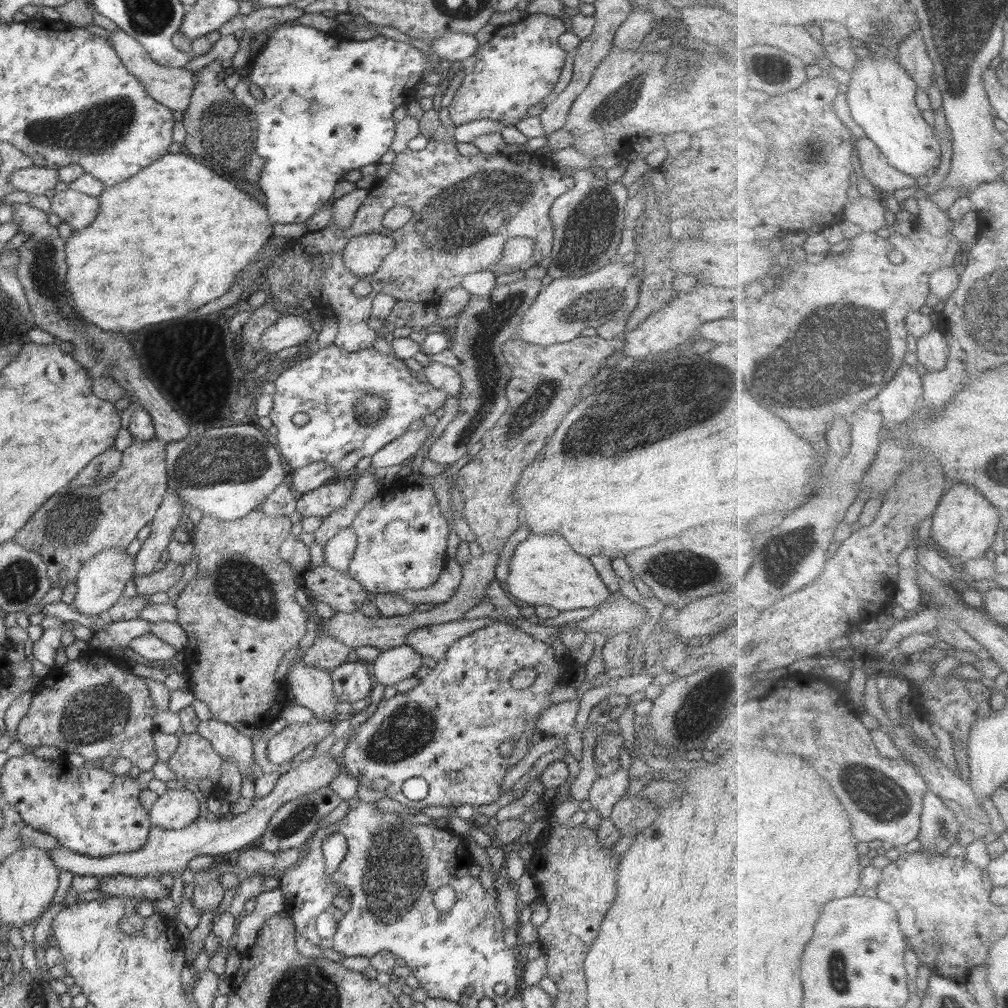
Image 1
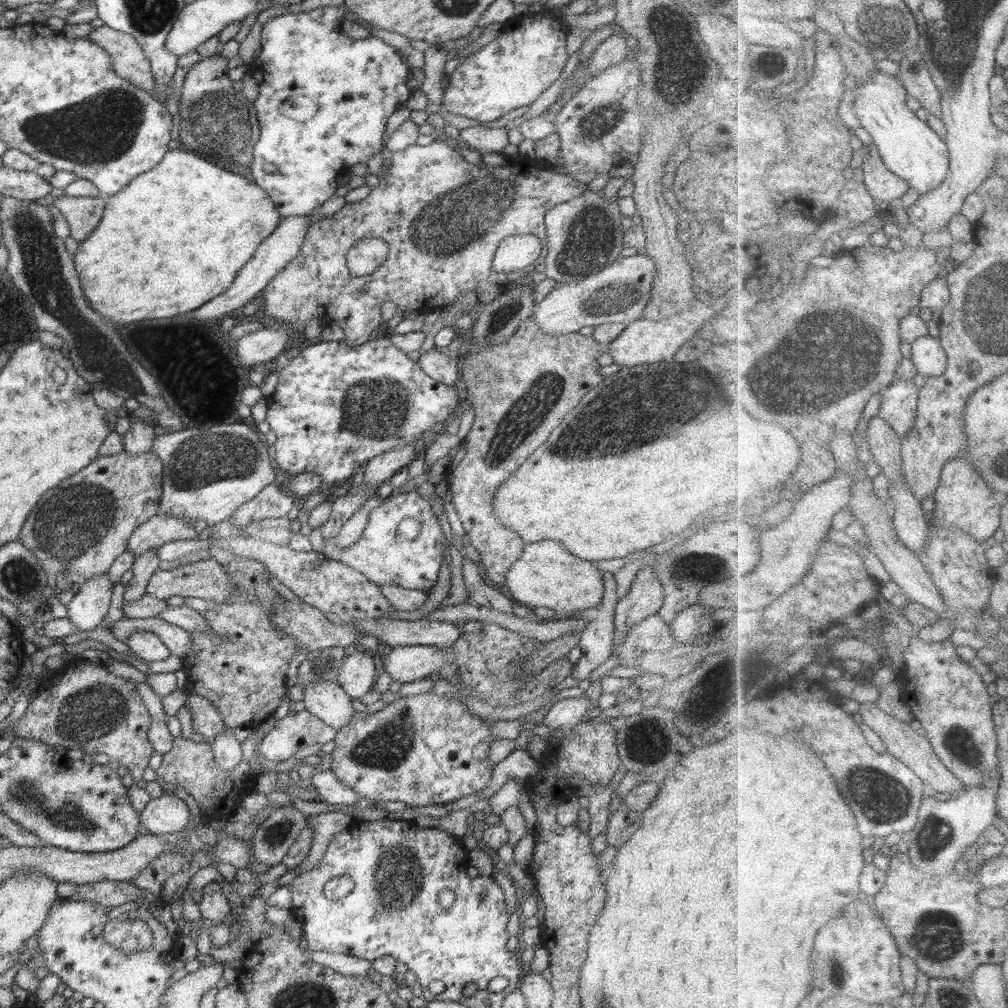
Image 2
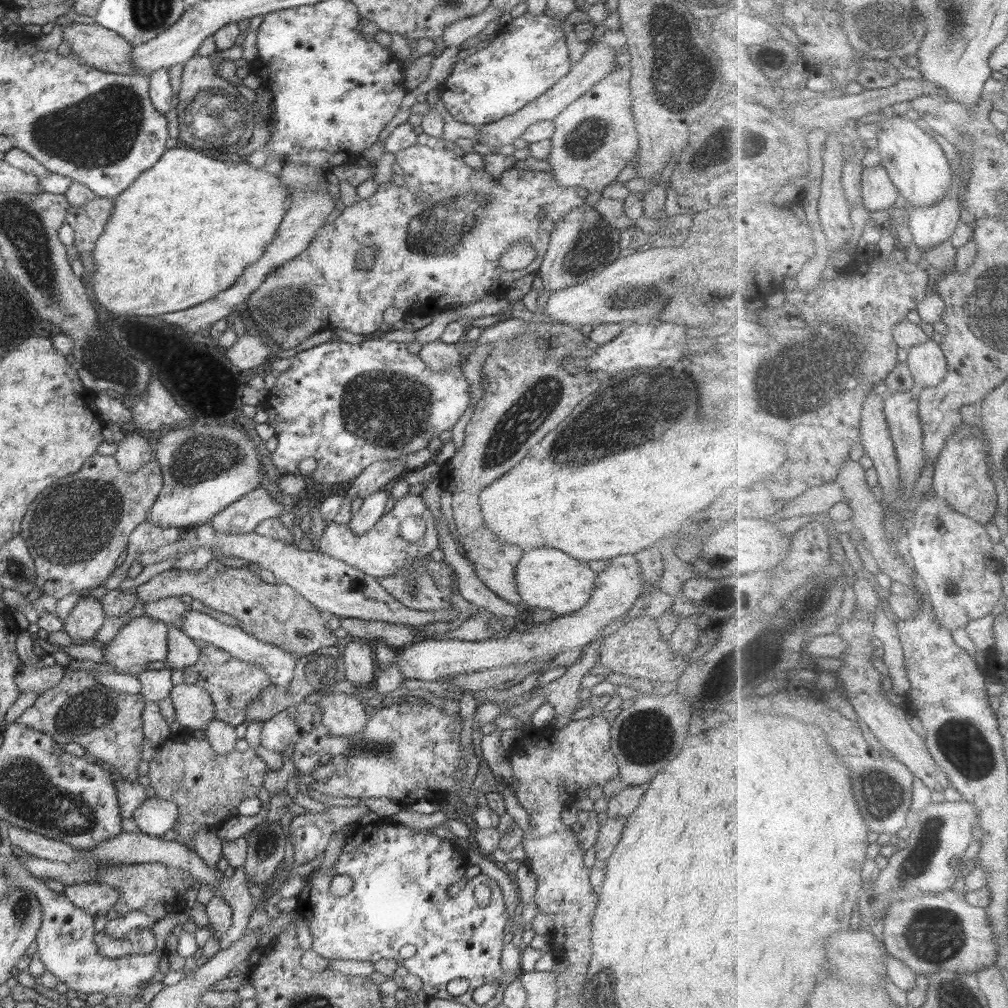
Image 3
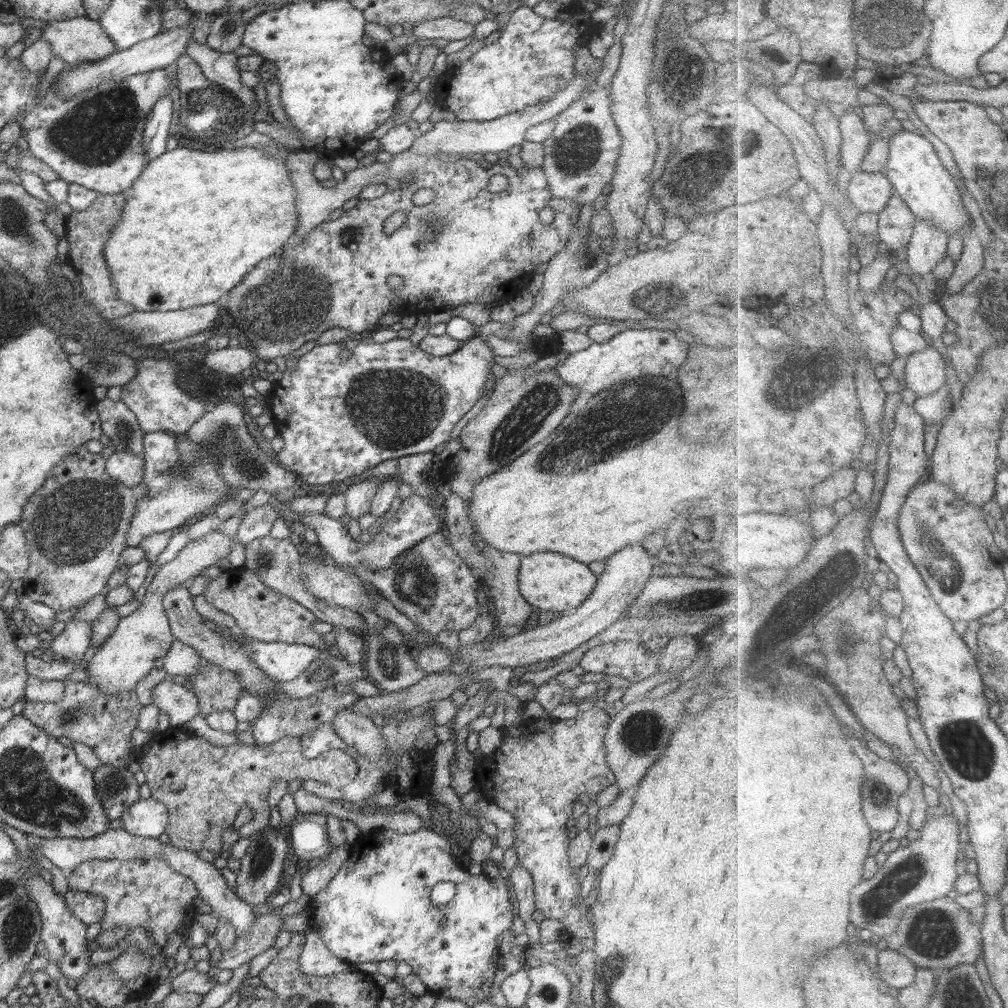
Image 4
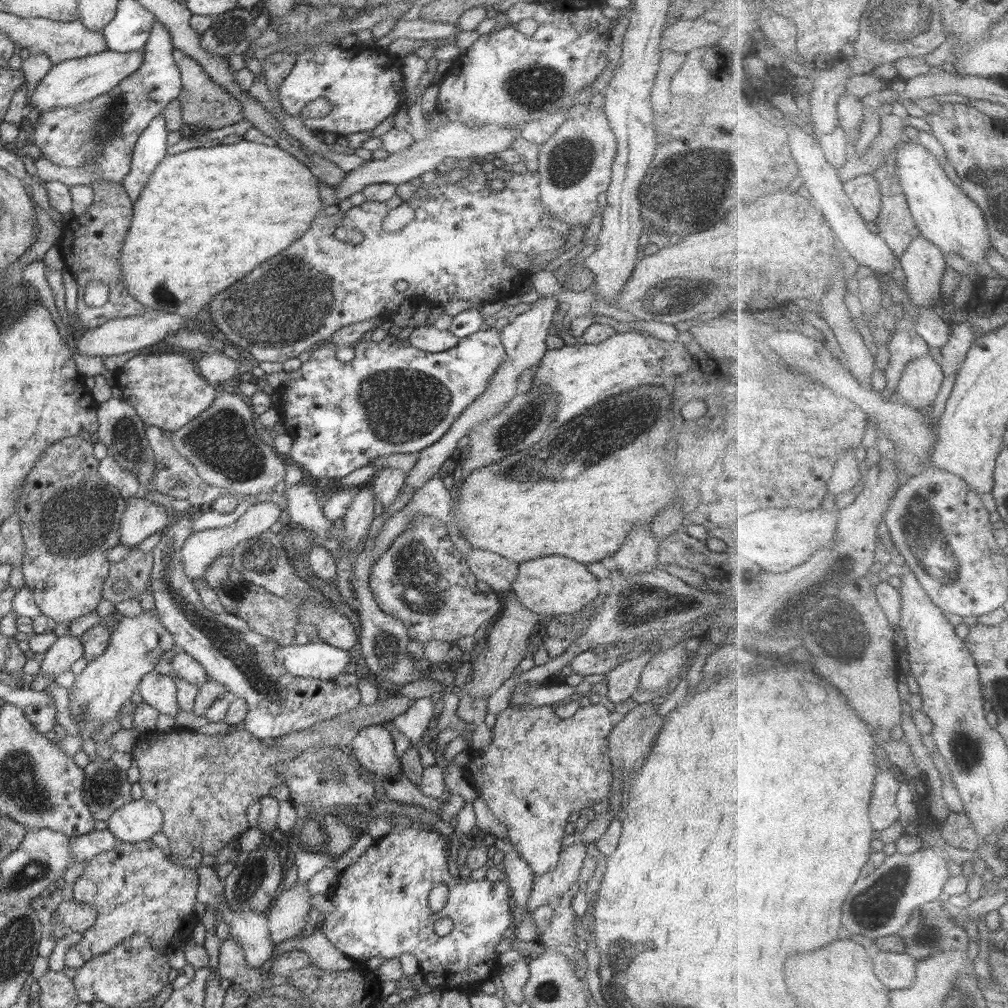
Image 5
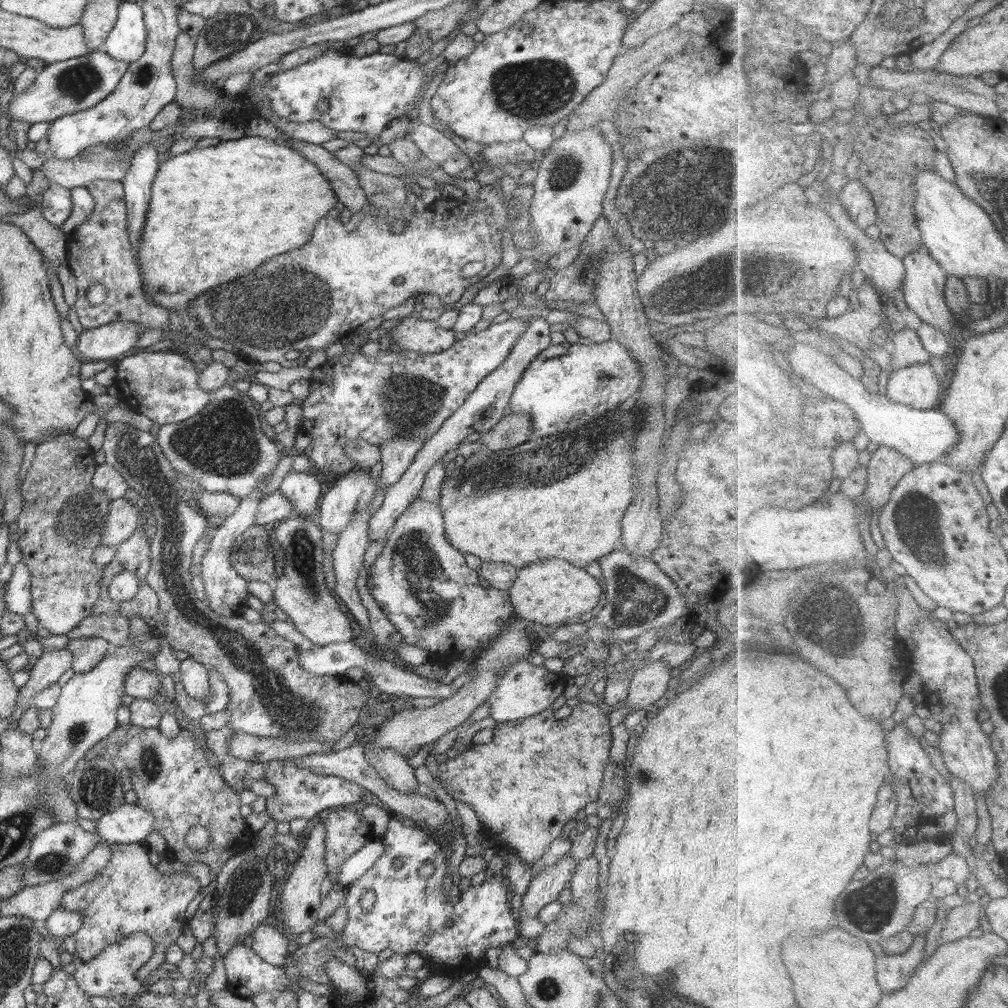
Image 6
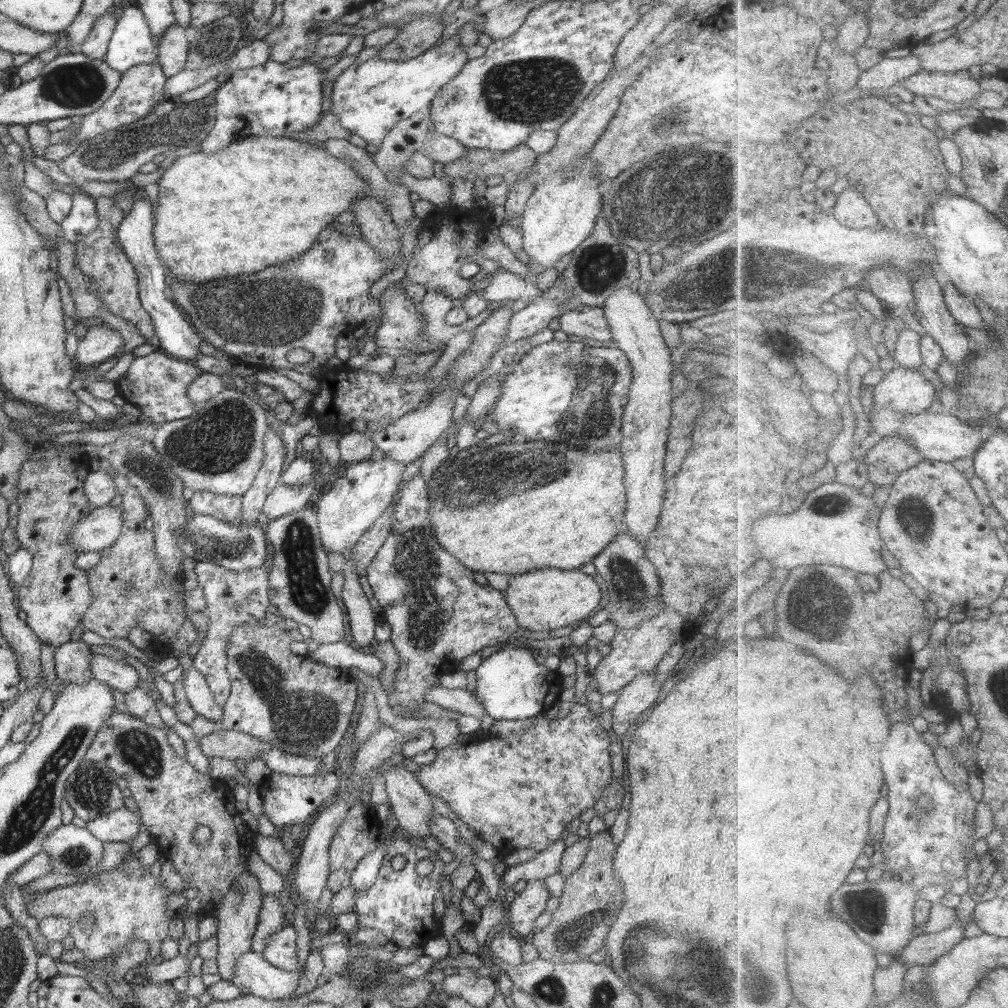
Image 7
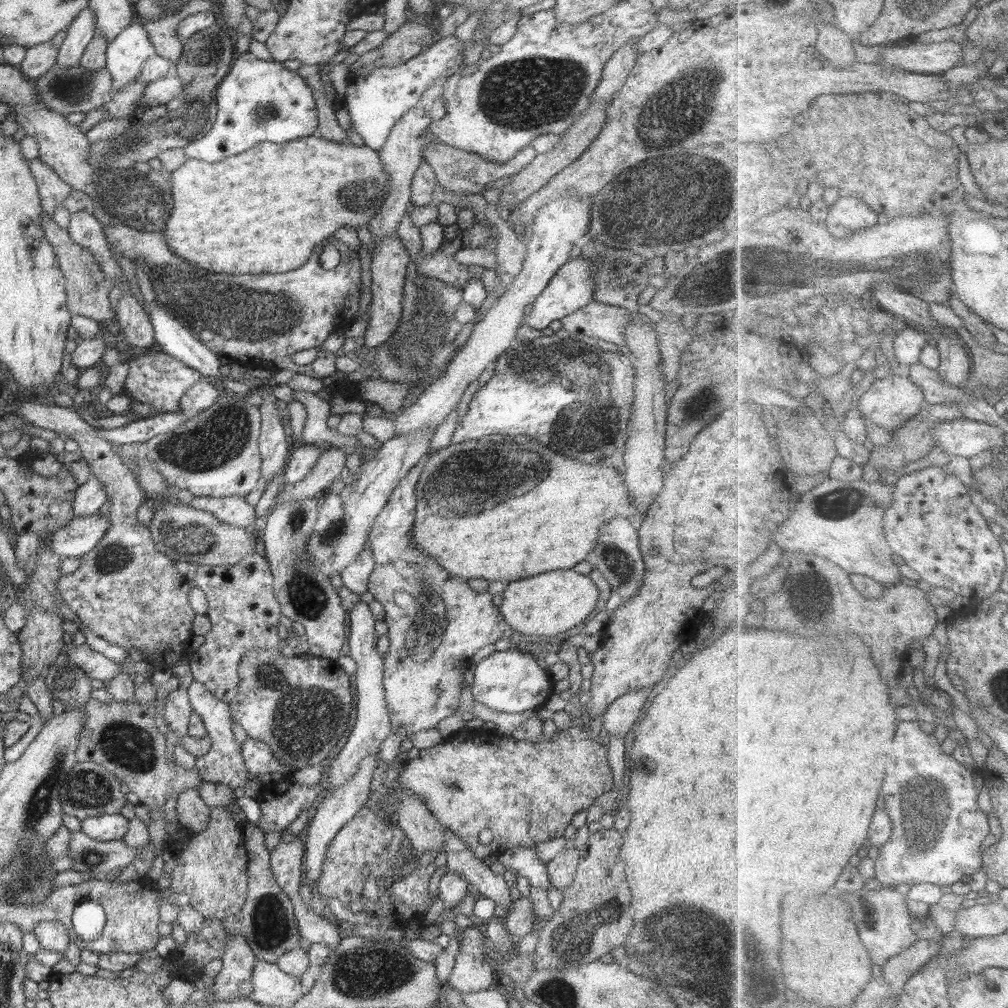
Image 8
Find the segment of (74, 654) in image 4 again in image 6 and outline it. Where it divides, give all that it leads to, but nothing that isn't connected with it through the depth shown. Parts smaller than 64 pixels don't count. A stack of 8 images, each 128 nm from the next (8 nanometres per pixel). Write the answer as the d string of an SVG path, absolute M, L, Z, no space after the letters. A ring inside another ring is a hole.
M70 649L52 650L42 653L37 661L32 663L27 683L19 688L16 706L24 711L30 706L30 701L36 693L48 689L58 680L60 676L72 666L72 653Z

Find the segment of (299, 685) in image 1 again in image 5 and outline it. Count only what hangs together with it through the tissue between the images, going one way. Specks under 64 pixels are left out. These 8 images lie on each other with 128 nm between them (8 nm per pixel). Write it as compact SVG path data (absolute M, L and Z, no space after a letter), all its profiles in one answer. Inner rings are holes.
M383 724L363 727L352 739L350 747L364 769L387 777L393 783L404 776L394 740Z

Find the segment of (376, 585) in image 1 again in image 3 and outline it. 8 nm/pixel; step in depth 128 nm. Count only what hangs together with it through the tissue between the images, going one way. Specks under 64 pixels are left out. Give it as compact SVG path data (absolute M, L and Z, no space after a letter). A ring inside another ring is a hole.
M411 494L398 498L394 507L378 519L378 522L364 534L354 534L347 525L338 525L330 522L324 528L322 536L315 540L316 550L327 554L340 562L353 566L364 574L372 576L378 580L381 577L396 575L402 571L408 564L414 564L414 560L428 560L438 555L438 530L436 529L436 519L432 512L426 506L421 495ZM408 516L418 516L426 522L426 534L418 542L408 542L398 536L398 524L402 523Z

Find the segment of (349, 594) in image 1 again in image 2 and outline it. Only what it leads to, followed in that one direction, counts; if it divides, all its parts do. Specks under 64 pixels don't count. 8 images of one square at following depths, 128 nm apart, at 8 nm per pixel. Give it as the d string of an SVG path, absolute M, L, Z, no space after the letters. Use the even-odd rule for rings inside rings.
M230 538L226 540L224 547L230 554L246 555L260 563L270 574L274 575L280 583L290 588L296 596L299 596L305 603L323 613L332 612L337 614L343 622L350 622L352 619L372 620L388 617L388 612L396 611L386 596L380 592L380 587L370 583L361 573L346 566L340 561L326 558L322 552L296 552L287 546L278 547L272 542L254 540L254 538Z

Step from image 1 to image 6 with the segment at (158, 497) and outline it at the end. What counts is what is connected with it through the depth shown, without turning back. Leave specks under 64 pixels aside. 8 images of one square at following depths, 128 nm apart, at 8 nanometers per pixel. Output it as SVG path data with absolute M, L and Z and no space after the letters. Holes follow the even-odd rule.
M74 433L57 434L37 446L31 467L21 484L24 506L13 527L17 528L18 548L22 552L21 561L31 577L32 614L41 627L50 634L67 634L76 628L84 618L92 613L92 606L98 600L103 570L92 561L94 550L100 545L102 526L110 510L110 497L104 490L92 486L93 473L97 463L95 451L86 440Z

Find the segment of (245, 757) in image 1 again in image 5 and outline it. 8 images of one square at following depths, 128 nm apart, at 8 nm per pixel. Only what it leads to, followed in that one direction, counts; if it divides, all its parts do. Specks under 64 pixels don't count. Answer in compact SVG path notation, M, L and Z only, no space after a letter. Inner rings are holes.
M155 670L145 674L136 691L142 700L159 710L159 713L175 717L180 712L176 699L176 679L158 674Z

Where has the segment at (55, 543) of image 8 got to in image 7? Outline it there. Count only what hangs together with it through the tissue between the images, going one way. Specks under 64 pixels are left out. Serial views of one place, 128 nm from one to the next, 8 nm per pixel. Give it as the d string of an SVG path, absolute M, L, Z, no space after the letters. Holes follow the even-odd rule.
M106 505L93 509L68 534L68 545L82 549L82 552L102 551L112 546L122 530L124 509L122 505Z

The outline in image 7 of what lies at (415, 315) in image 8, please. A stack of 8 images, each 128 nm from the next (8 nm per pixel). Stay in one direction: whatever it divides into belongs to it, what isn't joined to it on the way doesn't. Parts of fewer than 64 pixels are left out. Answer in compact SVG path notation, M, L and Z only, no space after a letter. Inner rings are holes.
M427 291L422 304L418 305L426 322L423 338L435 346L446 345L454 335L464 330L459 325L448 326L445 322L446 314L454 308L452 301L437 291Z

